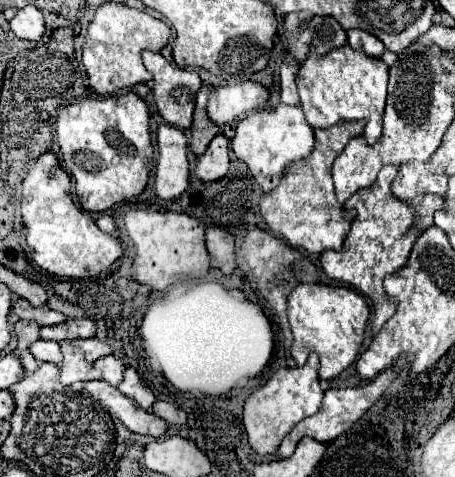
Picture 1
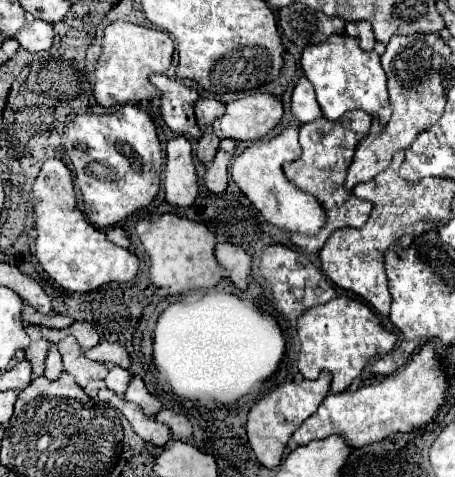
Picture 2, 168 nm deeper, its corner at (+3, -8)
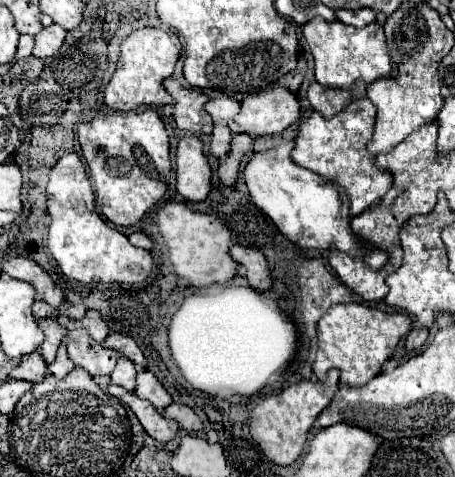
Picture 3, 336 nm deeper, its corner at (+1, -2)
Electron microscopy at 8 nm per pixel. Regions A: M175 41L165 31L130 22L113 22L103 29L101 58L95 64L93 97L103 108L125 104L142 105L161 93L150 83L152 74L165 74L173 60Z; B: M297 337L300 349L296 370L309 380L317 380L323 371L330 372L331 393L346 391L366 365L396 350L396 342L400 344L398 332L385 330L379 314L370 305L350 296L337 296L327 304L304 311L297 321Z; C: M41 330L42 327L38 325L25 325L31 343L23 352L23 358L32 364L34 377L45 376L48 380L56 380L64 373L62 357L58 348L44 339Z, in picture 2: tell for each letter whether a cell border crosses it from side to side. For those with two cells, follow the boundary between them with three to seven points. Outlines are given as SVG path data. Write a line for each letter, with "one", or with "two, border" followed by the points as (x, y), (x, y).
A: one
B: one
C: two, border (51, 343), (44, 361), (43, 375)

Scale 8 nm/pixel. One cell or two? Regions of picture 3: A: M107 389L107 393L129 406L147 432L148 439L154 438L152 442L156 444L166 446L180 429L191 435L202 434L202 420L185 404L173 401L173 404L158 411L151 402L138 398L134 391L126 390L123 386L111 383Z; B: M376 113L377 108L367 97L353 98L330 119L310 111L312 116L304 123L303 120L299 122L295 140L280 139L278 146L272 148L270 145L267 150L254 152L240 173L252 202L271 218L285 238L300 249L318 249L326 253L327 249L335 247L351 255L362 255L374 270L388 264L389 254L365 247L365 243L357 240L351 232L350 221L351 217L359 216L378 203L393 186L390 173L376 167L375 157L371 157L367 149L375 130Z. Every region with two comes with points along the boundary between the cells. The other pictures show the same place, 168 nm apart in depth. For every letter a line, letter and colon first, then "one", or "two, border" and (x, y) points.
A: two, border (161, 411), (164, 417), (172, 418), (177, 423), (179, 429)
B: two, border (295, 140), (290, 151), (291, 159), (336, 184), (348, 199), (350, 217)

